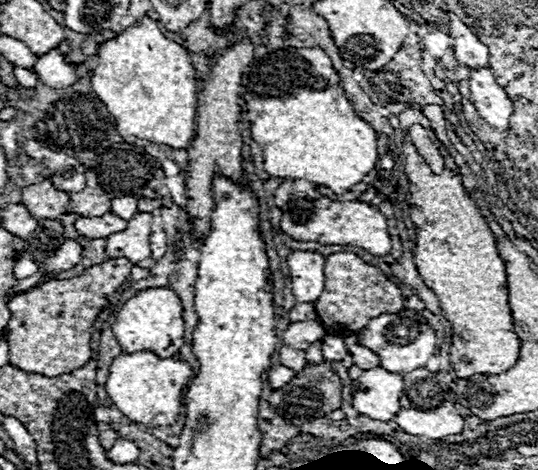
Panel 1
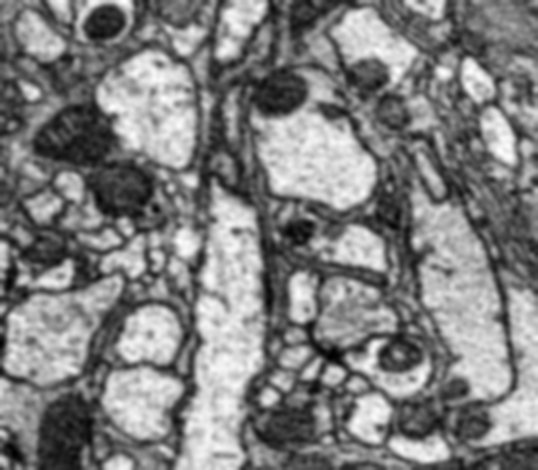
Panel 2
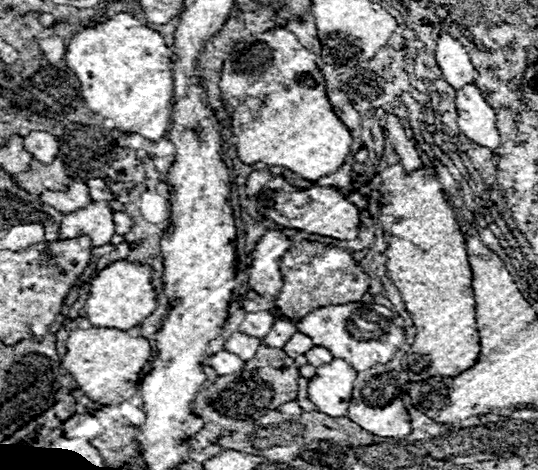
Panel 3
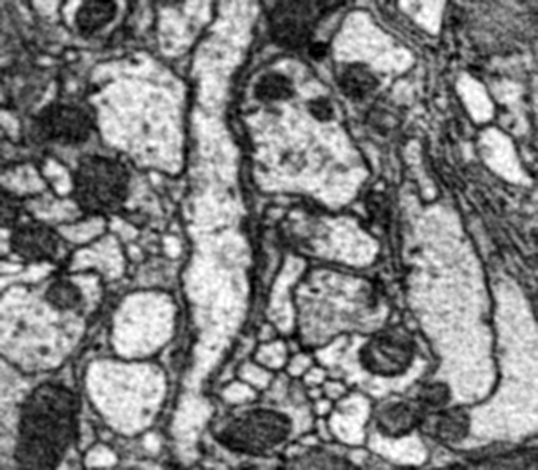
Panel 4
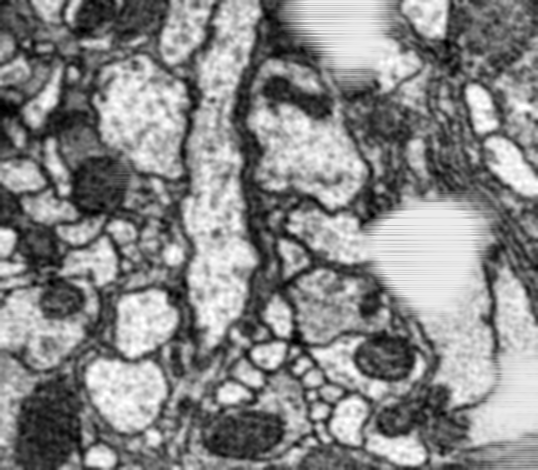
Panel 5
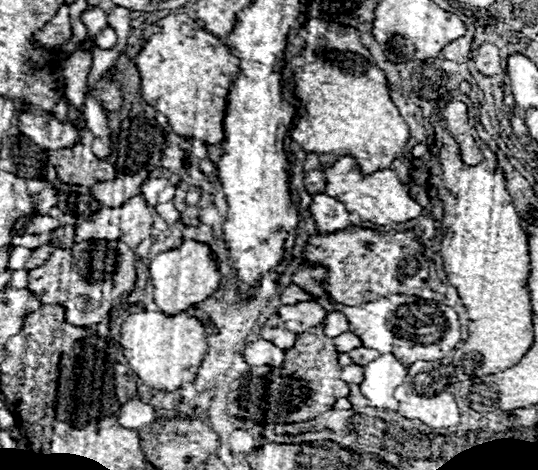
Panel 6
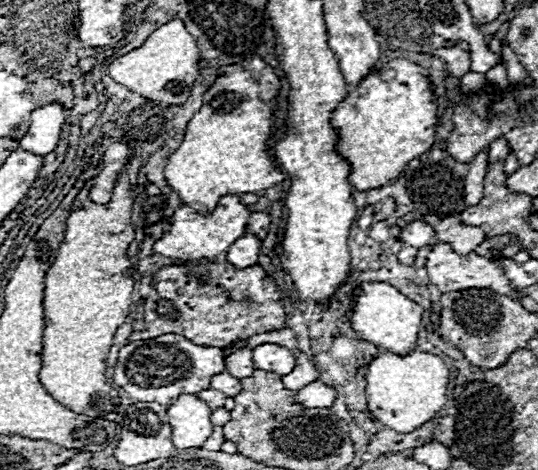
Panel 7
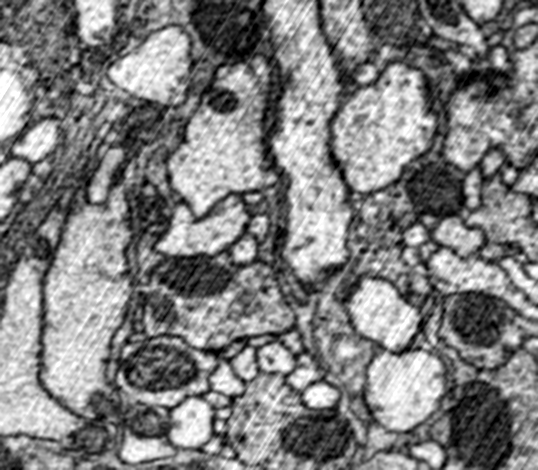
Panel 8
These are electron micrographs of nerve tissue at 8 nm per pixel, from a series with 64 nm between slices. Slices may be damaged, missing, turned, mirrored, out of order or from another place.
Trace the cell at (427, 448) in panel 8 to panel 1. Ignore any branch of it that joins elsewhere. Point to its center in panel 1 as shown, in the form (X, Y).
(125, 451)

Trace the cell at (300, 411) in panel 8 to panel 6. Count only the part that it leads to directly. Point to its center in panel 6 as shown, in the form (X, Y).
(263, 396)

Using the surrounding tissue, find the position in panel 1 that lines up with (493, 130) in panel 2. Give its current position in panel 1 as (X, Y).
(490, 102)

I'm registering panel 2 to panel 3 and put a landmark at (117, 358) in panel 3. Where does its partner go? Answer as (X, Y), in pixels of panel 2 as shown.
(153, 396)

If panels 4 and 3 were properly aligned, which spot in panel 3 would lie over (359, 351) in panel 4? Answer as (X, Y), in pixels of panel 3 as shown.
(341, 322)

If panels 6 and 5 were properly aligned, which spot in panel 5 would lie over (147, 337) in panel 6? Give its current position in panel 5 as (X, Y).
(112, 379)

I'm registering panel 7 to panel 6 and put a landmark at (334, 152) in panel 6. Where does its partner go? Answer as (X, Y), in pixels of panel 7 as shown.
(241, 192)

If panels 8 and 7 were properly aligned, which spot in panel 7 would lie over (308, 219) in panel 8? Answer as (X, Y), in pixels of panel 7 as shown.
(308, 219)

